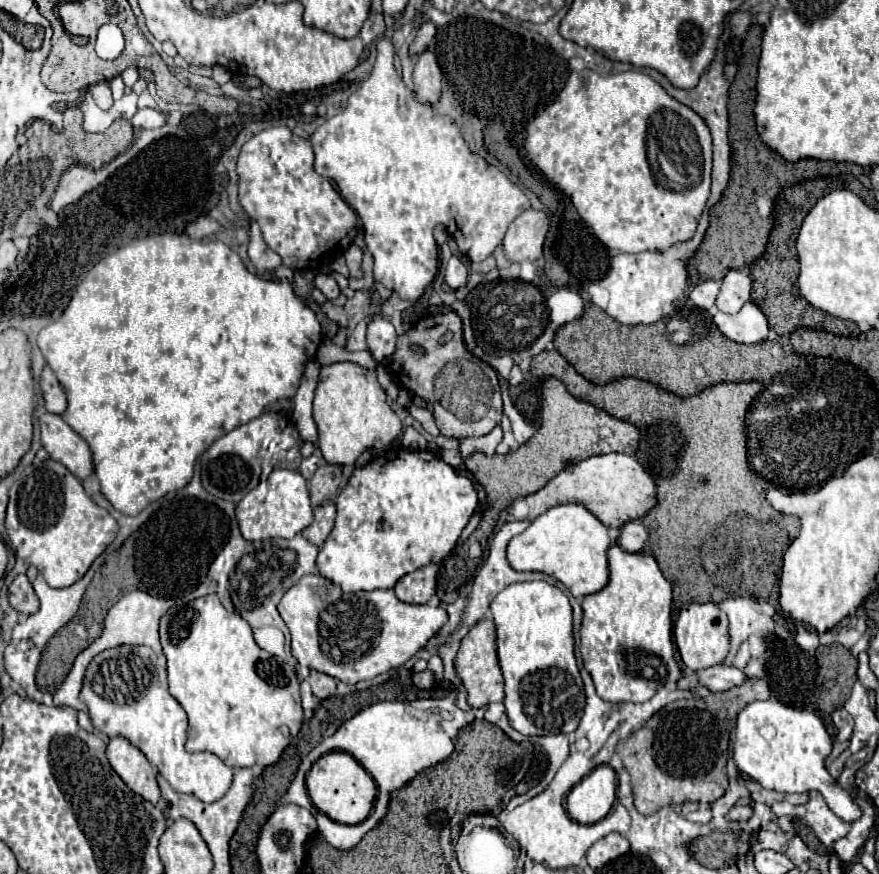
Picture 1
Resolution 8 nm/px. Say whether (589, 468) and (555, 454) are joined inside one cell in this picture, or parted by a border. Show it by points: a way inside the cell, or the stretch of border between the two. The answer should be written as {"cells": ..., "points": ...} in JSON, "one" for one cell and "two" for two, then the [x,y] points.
{"cells":"two","points":[[548,481],[553,479],[570,463],[583,461],[594,455],[612,453]]}

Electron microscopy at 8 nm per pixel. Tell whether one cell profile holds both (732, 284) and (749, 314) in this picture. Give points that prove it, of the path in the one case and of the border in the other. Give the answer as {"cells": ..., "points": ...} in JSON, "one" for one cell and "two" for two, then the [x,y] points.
{"cells":"two","points":[[717,311],[729,314],[738,313],[744,306],[744,303],[751,300]]}

